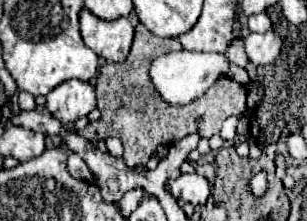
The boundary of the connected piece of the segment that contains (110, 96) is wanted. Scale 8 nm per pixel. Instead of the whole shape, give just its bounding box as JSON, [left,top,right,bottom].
[78,24,246,168]

